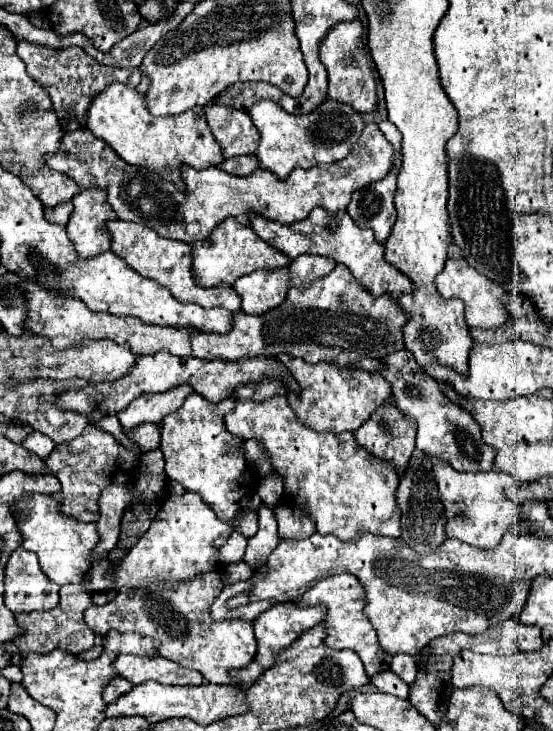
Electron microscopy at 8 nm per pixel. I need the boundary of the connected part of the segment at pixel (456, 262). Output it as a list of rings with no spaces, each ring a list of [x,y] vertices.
[[[449,258],[443,272],[435,278],[435,286],[443,298],[461,298],[465,302],[465,318],[469,328],[499,328],[509,316],[505,306],[505,288],[493,284],[493,280],[469,266],[465,258]]]

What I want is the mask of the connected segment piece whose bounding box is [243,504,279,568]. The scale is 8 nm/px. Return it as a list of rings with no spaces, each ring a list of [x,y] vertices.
[[[261,504],[261,508],[257,510],[257,516],[259,516],[259,532],[253,538],[249,538],[247,552],[243,558],[251,568],[259,568],[279,544],[277,520],[275,520],[273,510]]]

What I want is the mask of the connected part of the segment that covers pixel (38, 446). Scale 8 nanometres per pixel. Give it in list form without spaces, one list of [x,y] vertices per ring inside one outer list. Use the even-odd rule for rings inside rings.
[[[31,432],[31,434],[27,436],[27,440],[23,442],[23,446],[25,446],[27,450],[35,452],[39,458],[43,458],[43,460],[45,460],[45,458],[53,452],[55,442],[53,442],[49,436],[41,434],[41,432]]]

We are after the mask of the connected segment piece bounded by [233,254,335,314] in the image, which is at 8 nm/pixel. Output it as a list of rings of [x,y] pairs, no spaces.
[[[303,254],[303,256],[295,258],[291,262],[291,266],[287,266],[287,268],[257,270],[257,272],[251,272],[247,276],[241,276],[233,284],[233,288],[237,290],[237,294],[243,300],[243,306],[241,306],[243,312],[247,312],[247,314],[263,314],[267,310],[277,308],[285,300],[289,288],[301,288],[301,290],[305,290],[305,288],[309,288],[309,284],[313,284],[313,280],[319,280],[321,276],[327,276],[333,268],[335,268],[335,260],[331,260],[331,258]]]

